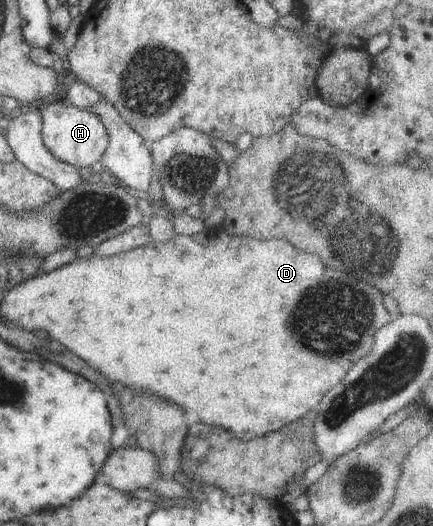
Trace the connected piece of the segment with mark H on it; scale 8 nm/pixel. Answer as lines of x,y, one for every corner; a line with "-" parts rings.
50,100
39,105
39,112
43,122
43,144
57,160
78,170
86,168
89,173
99,167
100,160
109,146
109,134
100,118
88,109
78,109
65,102
56,103

